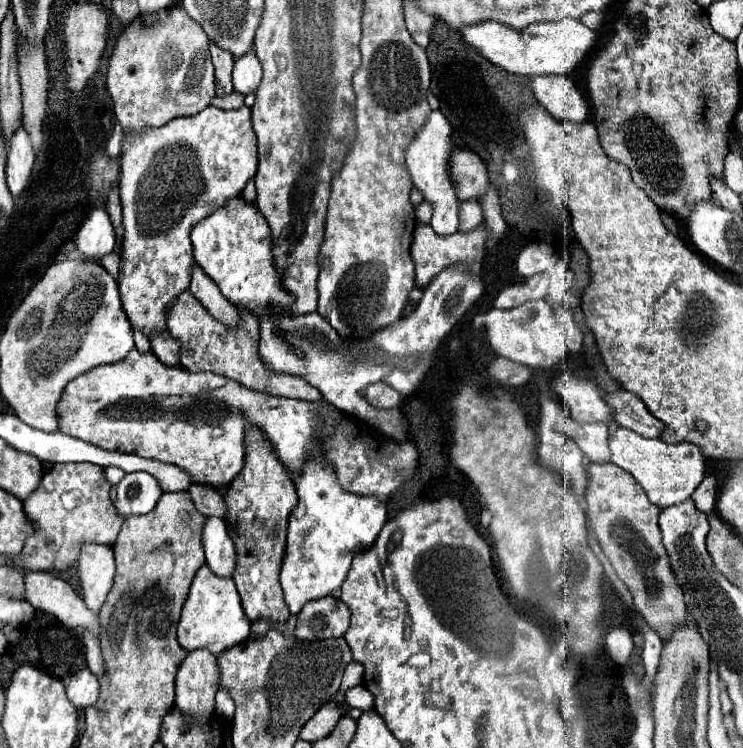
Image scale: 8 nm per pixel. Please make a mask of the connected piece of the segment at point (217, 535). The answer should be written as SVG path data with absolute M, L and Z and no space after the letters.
M207 518L203 528L203 548L205 548L205 564L219 574L221 578L229 578L235 570L235 546L227 532L227 522L221 518Z

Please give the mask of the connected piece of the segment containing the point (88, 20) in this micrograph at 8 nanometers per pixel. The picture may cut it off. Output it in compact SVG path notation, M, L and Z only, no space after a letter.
M73 4L67 10L67 16L63 20L63 36L65 36L65 56L67 56L67 86L73 92L79 92L85 88L87 80L93 76L93 72L99 66L99 58L105 50L107 40L107 16L103 10L99 10L97 4Z

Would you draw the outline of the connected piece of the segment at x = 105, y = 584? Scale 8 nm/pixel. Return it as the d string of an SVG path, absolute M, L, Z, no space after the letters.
M83 544L77 568L83 586L83 600L93 612L99 612L107 598L107 592L113 586L115 576L113 548L103 544Z

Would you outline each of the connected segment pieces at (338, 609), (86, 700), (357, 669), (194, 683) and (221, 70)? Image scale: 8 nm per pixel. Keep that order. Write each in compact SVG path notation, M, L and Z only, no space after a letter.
M319 598L305 604L303 610L297 614L297 626L293 636L303 642L343 636L349 628L349 614L349 608L339 598Z
M81 668L67 678L65 690L67 690L67 698L75 708L87 708L97 702L99 680L87 668Z
M351 662L351 664L345 668L343 682L341 682L341 690L339 690L339 694L337 694L339 704L345 706L345 702L343 702L343 692L345 692L347 688L353 688L353 686L361 684L361 682L363 682L363 666L357 664L357 662Z
M193 650L179 666L175 678L175 706L207 722L213 716L215 694L219 690L217 656L207 650Z
M211 44L211 58L213 58L213 66L215 66L215 92L217 96L225 96L233 92L231 86L231 72L233 72L233 56L225 50L221 50L219 46Z

